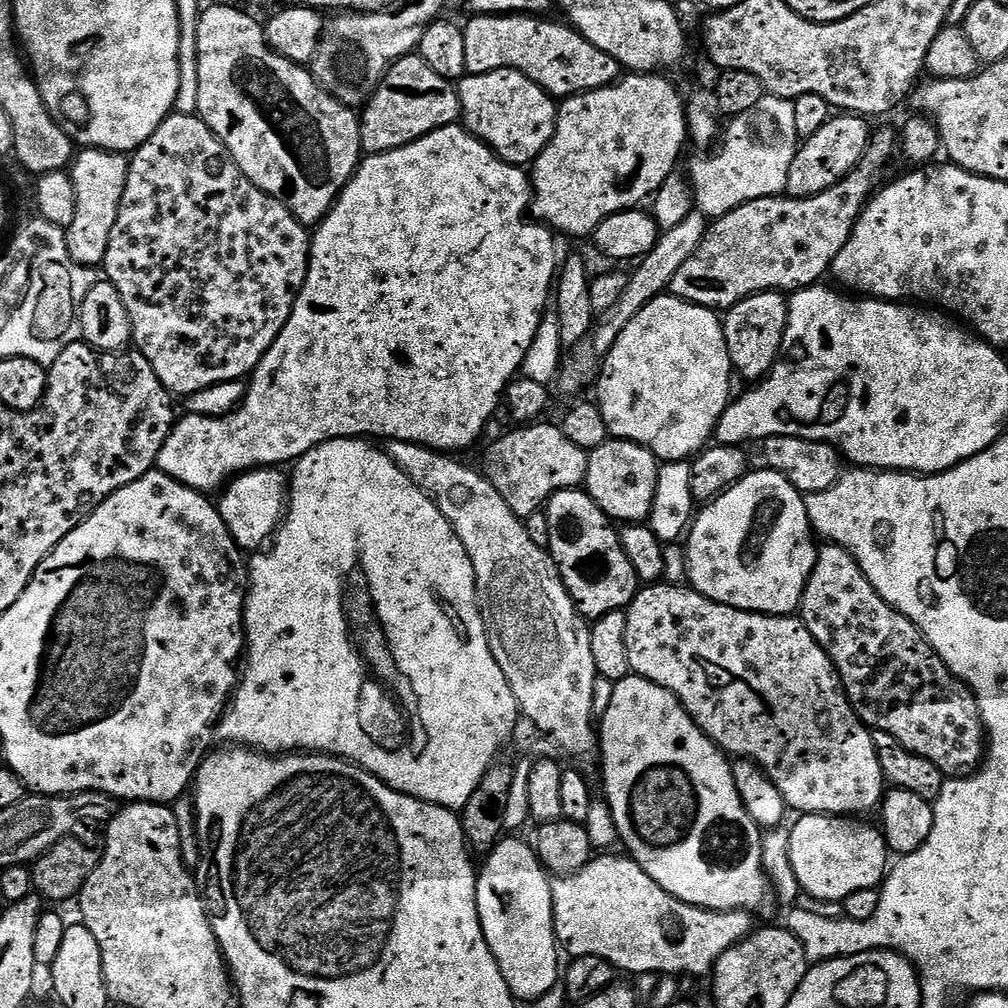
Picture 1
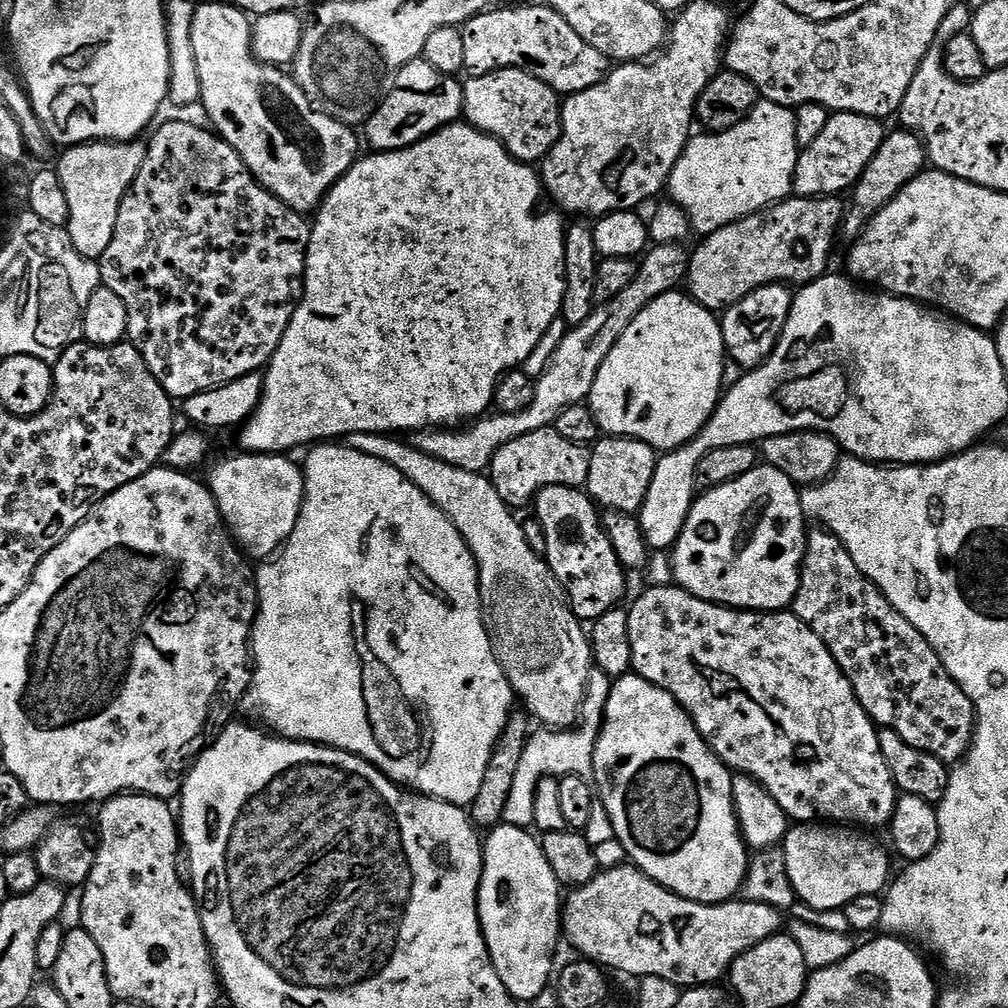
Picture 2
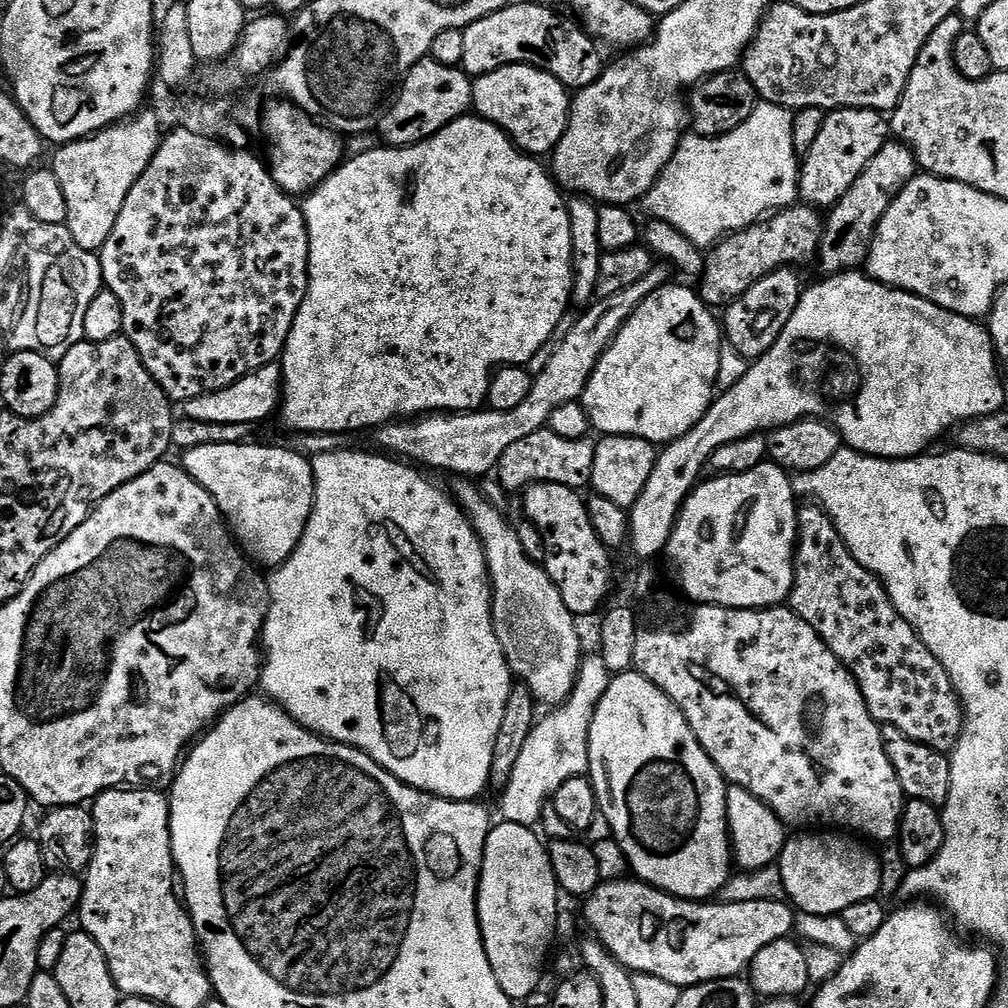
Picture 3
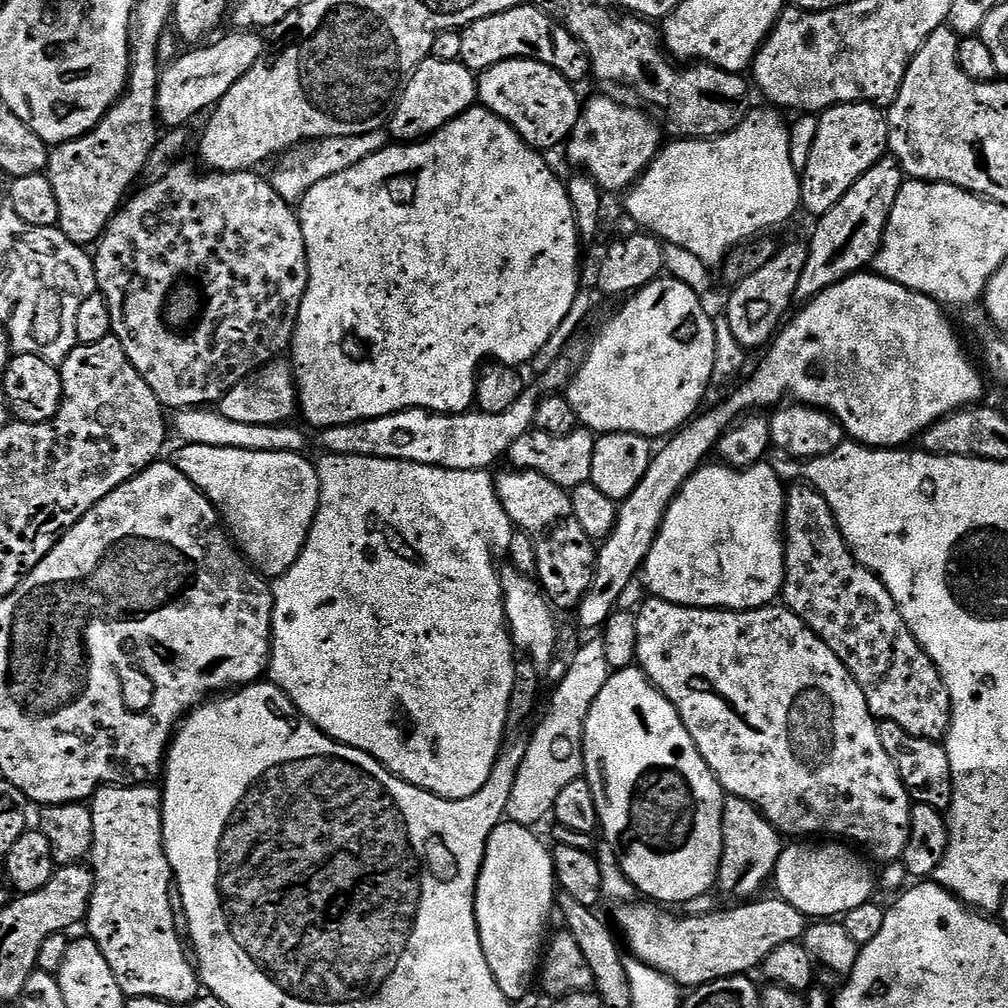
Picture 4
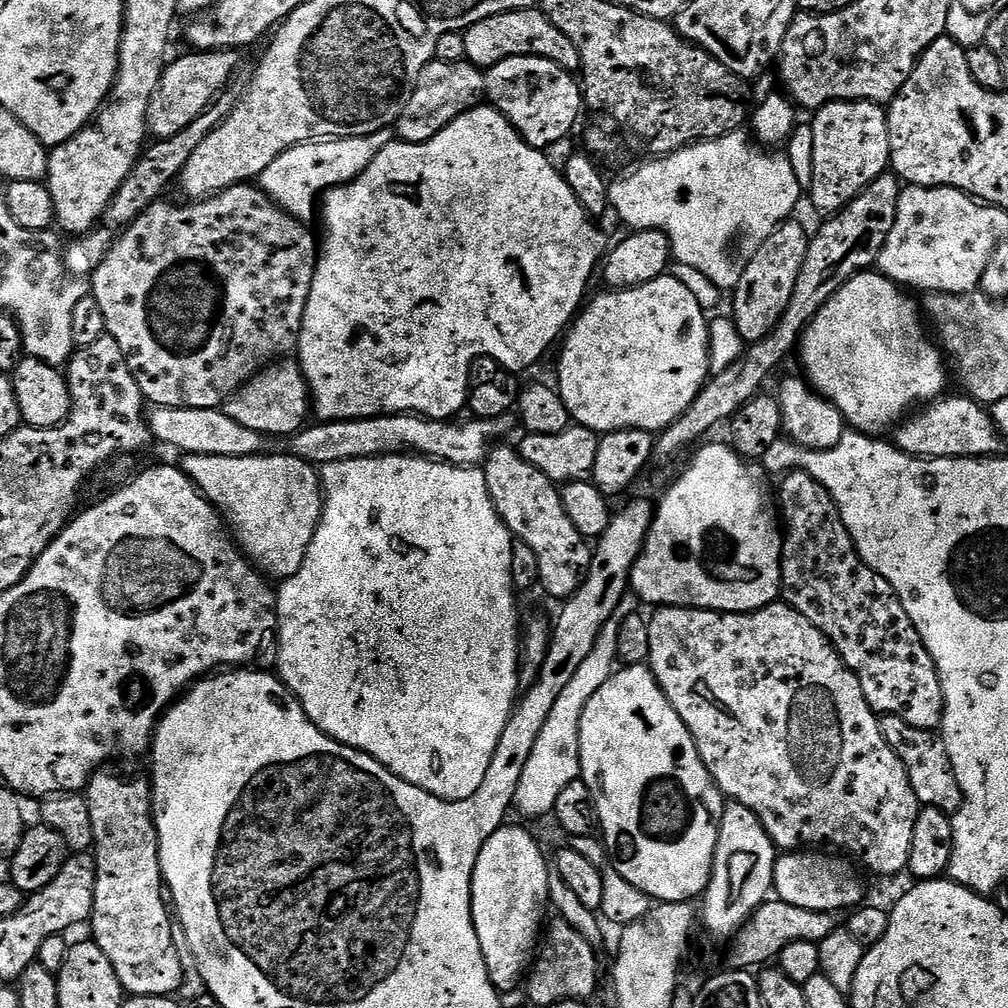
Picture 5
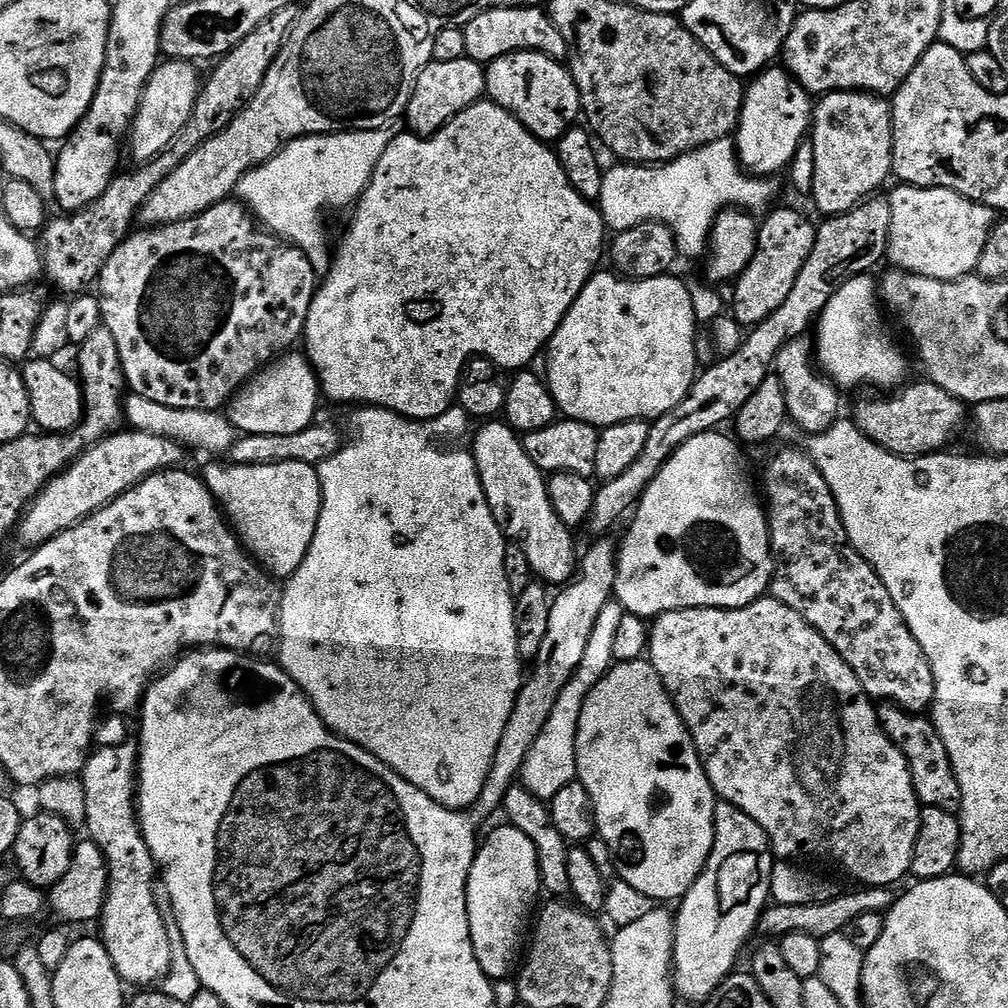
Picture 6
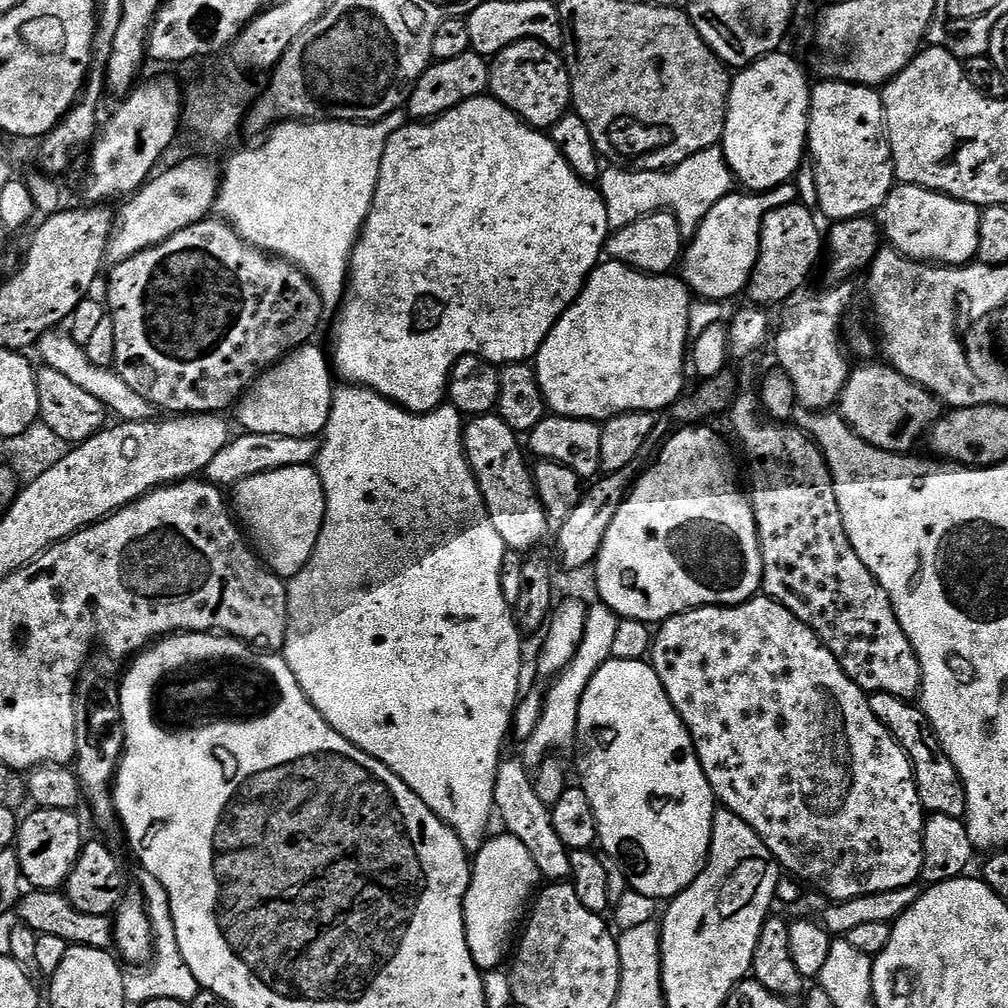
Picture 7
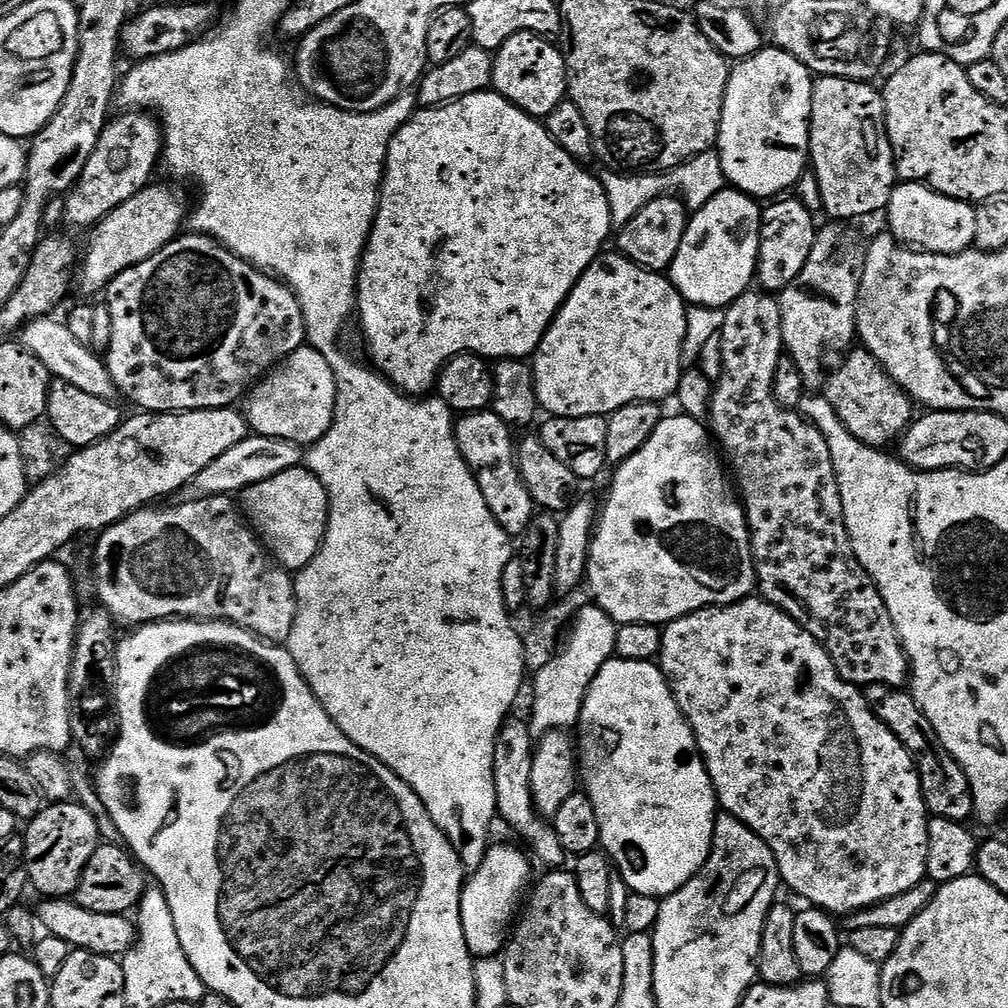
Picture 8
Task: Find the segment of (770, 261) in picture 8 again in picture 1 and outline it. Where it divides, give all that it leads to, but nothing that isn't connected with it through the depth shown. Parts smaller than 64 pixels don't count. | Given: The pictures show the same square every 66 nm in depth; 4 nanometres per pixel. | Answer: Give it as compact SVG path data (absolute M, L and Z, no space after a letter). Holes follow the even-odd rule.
M759 292L727 309L722 320L726 346L734 372L744 381L763 380L779 360L788 325L788 301L783 292Z

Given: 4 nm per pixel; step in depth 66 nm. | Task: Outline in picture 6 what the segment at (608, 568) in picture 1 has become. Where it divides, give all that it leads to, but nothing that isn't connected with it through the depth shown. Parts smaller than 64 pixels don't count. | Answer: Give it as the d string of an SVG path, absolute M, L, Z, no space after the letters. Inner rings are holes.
M493 418L481 423L479 427L480 429L477 430L476 437L473 438L472 445L470 445L470 451L476 463L478 478L482 482L482 490L486 494L486 502L494 514L494 522L498 522L500 531L504 533L505 537L511 543L517 544L522 550L522 554L526 554L533 573L545 585L567 585L578 572L576 540L572 537L575 536L573 529L567 528L562 522L562 518L558 518L554 506L550 506L546 474L538 466L534 466L530 454L526 454L523 439L503 419Z

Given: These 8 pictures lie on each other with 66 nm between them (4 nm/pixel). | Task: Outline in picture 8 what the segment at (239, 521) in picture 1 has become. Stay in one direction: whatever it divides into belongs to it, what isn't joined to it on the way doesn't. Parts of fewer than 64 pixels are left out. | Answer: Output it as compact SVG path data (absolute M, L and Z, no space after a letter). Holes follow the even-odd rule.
M307 467L282 470L266 482L245 488L238 504L245 521L281 568L295 574L318 554L328 525L328 495Z

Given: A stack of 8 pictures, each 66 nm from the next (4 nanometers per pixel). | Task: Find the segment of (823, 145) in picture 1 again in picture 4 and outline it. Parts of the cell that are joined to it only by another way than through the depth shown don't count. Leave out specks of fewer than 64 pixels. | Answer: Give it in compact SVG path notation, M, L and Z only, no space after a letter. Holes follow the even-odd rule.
M839 104L819 113L818 134L800 177L800 203L812 218L825 216L834 205L888 152L888 121L875 104Z

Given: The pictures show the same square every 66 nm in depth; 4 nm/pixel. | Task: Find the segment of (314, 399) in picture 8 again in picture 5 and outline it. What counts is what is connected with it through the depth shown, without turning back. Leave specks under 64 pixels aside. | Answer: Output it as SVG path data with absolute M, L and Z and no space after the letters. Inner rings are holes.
M292 358L272 361L247 380L233 396L228 397L222 411L234 418L234 422L259 432L263 437L291 437L305 427L308 412L310 416L310 393L299 363Z

